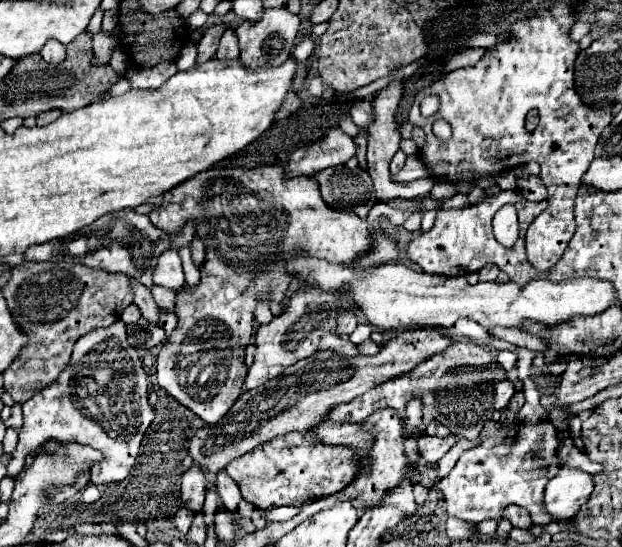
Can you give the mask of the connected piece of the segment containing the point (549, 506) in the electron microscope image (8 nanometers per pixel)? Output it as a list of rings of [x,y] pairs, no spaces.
[[[562,468],[558,476],[550,478],[544,490],[544,510],[554,520],[568,520],[578,512],[592,492],[592,478],[582,470]]]

